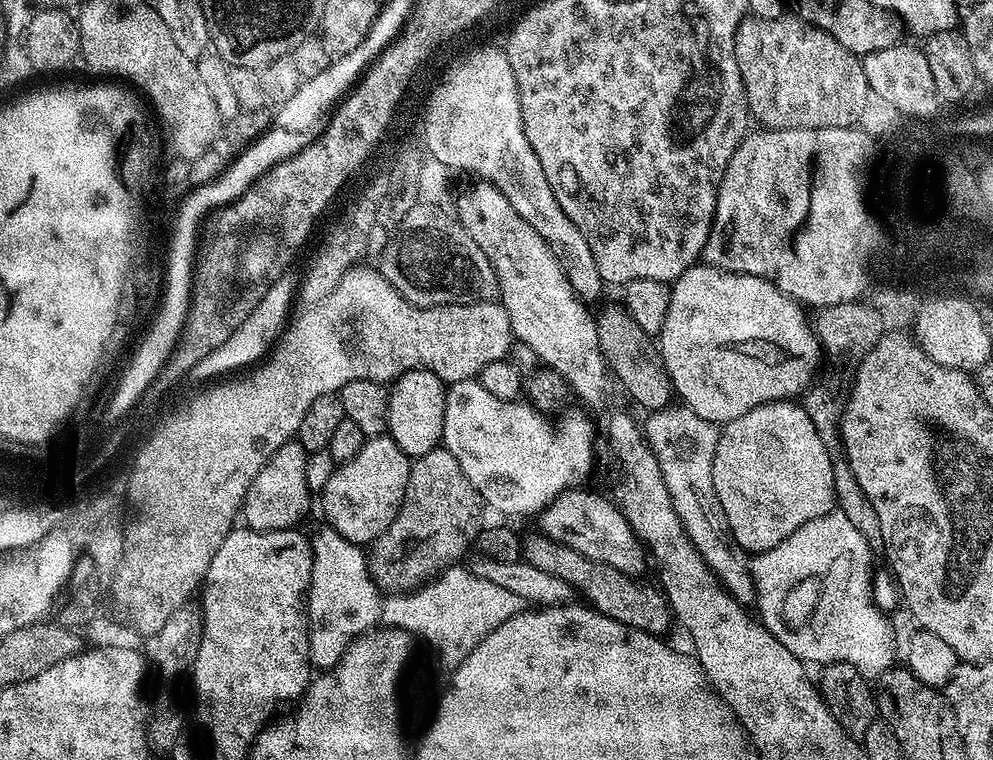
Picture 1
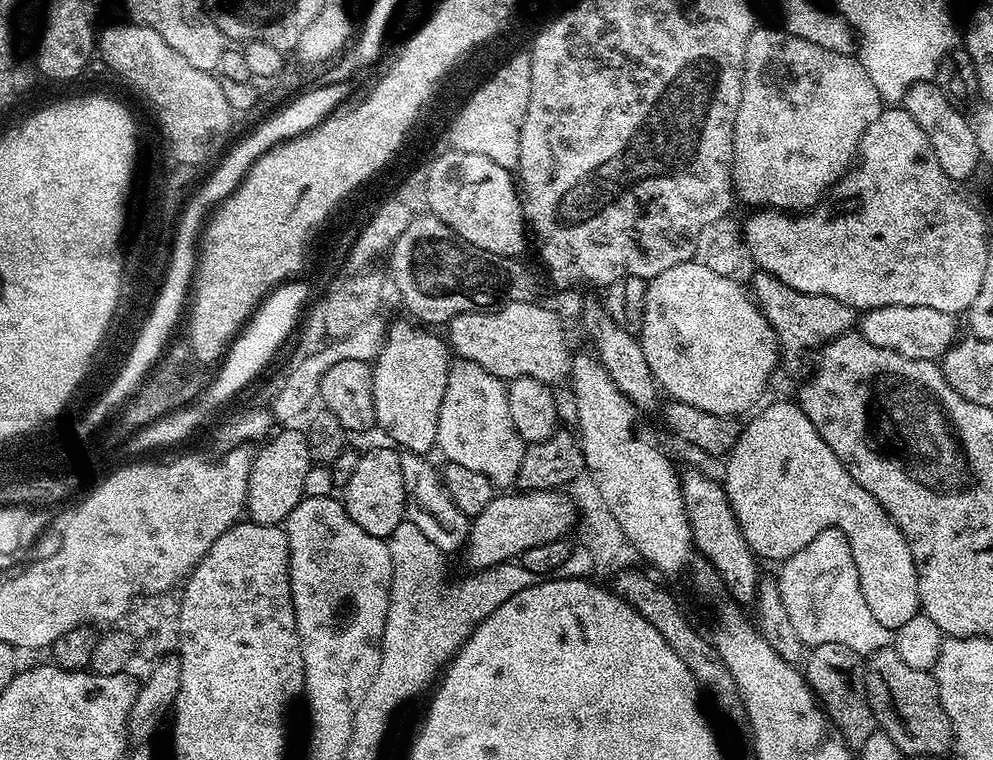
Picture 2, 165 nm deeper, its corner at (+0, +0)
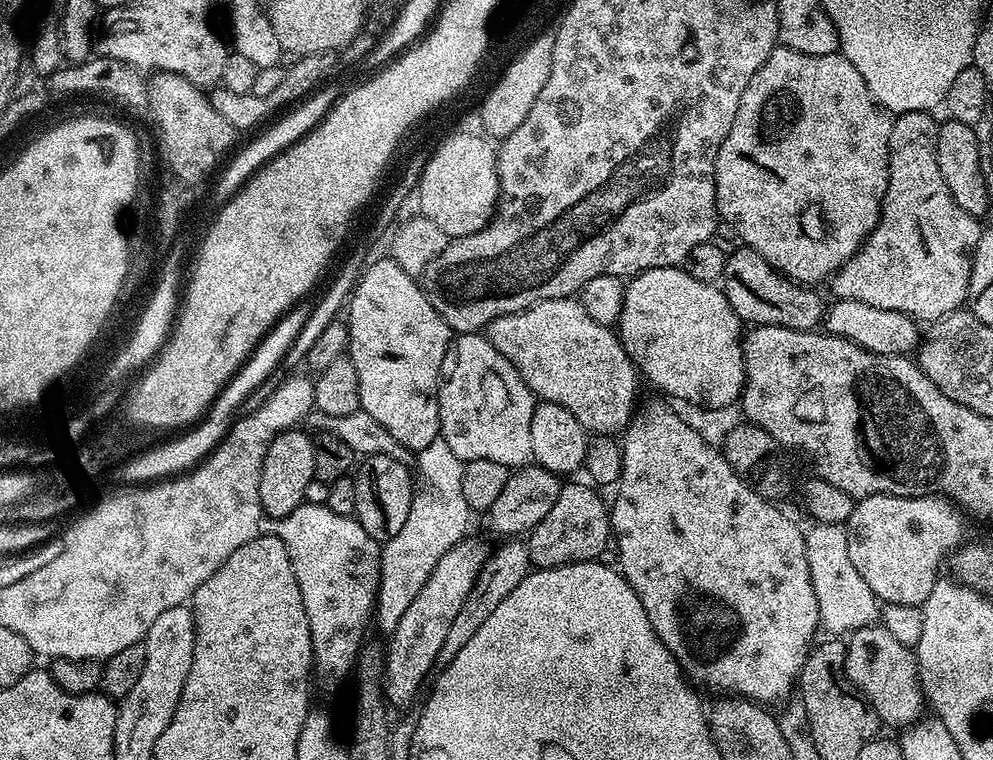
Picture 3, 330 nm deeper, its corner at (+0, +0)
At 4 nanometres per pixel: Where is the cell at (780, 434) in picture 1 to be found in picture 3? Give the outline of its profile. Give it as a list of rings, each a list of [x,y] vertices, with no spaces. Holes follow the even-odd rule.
[[[864,496],[857,499],[852,506],[852,513],[846,525],[848,529],[848,545],[850,546],[850,562],[854,562],[854,570],[866,578],[866,586],[874,590],[877,600],[884,604],[901,604],[902,606],[914,606],[920,608],[930,598],[930,590],[934,590],[938,577],[941,575],[940,563],[945,560],[949,554],[955,553],[961,547],[964,536],[964,520],[961,509],[957,508],[950,500],[945,500],[943,496]]]

